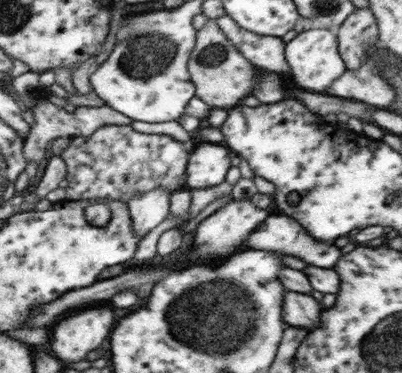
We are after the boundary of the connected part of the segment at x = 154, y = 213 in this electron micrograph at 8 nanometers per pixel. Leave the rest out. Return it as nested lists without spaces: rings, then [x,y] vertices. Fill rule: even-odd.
[[[157,187],[124,201],[131,215],[132,227],[140,238],[167,217],[169,191]]]

